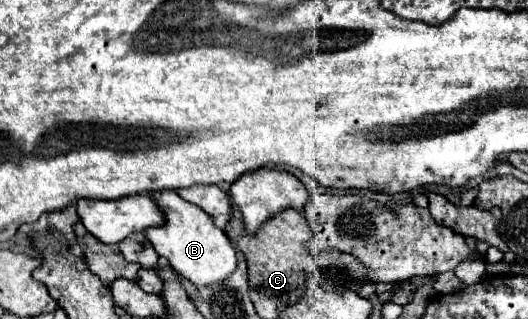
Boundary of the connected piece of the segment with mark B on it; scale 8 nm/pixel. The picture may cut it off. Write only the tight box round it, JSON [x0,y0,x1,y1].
[144,190,236,288]

